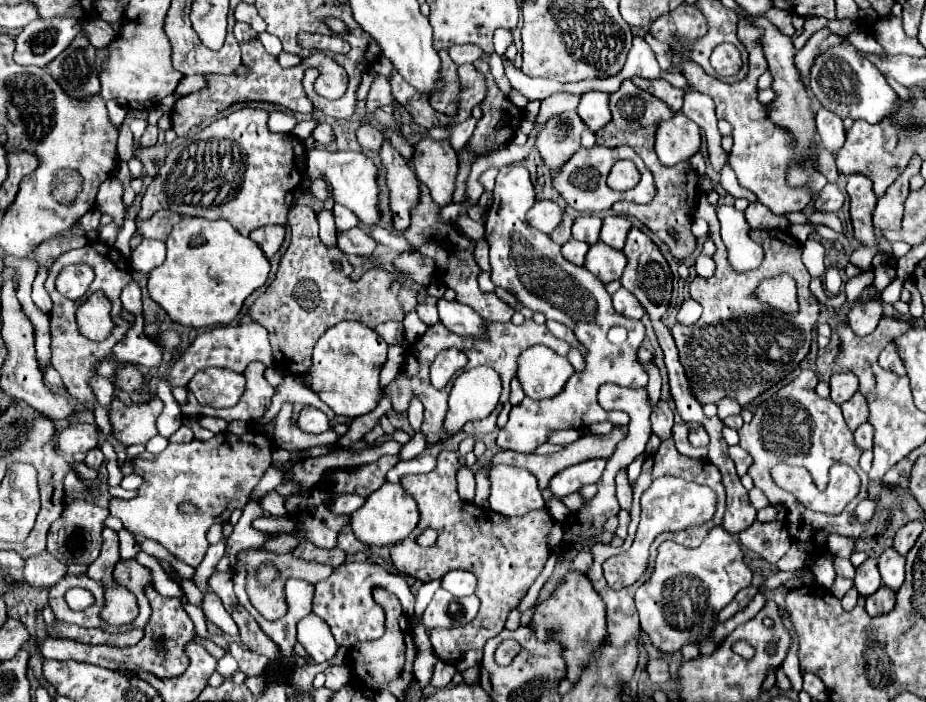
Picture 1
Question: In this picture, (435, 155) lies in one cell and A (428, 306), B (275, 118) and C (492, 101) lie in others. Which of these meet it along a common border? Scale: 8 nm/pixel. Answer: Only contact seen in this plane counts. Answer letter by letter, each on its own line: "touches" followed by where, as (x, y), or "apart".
A: apart
B: apart
C: touches (455, 178)

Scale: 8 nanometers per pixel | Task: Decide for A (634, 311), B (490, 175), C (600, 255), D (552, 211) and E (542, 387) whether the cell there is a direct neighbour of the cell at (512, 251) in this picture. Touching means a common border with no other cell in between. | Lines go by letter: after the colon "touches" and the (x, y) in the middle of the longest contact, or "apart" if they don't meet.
A: touches (620, 313)
B: touches (495, 180)
C: touches (593, 274)
D: touches (531, 225)
E: touches (554, 395)

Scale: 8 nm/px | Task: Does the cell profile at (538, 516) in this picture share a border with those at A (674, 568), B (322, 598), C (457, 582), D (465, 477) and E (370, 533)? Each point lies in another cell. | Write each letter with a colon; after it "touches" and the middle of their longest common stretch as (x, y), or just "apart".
A: apart
B: touches (399, 572)
C: touches (468, 570)
D: touches (457, 490)
E: touches (418, 513)

